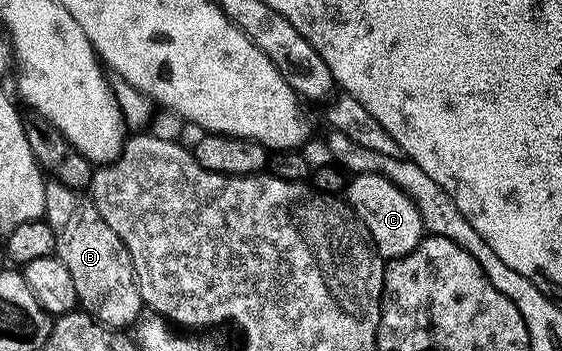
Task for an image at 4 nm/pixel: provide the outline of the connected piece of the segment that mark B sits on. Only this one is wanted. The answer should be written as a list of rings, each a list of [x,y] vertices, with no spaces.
[[[46,181],[43,218],[51,224],[51,232],[55,232],[55,256],[71,272],[80,309],[107,326],[132,327],[143,313],[143,303],[129,249],[119,240],[111,224],[99,216],[92,197],[58,182]]]

